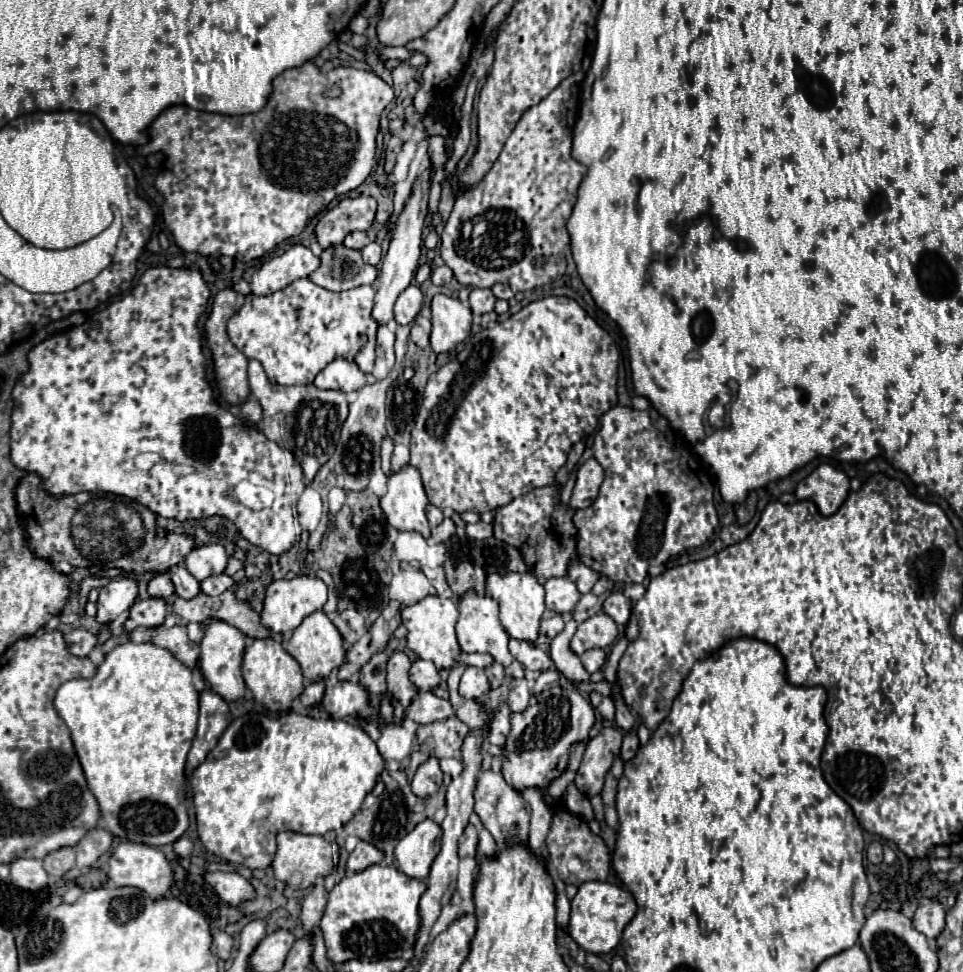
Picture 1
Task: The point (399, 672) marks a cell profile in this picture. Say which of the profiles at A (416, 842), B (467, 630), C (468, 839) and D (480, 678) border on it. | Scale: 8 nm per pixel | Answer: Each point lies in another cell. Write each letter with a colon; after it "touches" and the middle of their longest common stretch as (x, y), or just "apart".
A: apart
B: apart
C: apart
D: apart

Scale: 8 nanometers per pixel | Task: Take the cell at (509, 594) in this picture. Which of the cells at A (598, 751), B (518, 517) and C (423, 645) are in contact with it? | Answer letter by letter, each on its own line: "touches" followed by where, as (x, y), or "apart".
A: apart
B: touches (536, 577)
C: apart

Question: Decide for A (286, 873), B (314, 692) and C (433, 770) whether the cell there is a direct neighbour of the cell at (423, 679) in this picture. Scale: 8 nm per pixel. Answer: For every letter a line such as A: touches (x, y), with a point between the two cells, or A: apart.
A: apart
B: apart
C: apart

